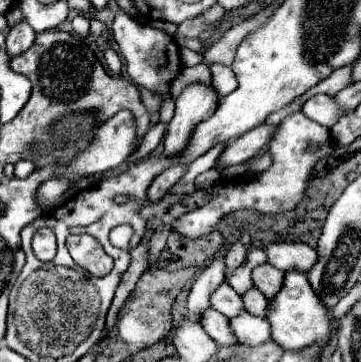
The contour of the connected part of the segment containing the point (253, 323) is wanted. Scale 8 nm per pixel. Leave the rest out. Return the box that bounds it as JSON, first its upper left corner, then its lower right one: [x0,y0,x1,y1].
[229,311,271,345]

